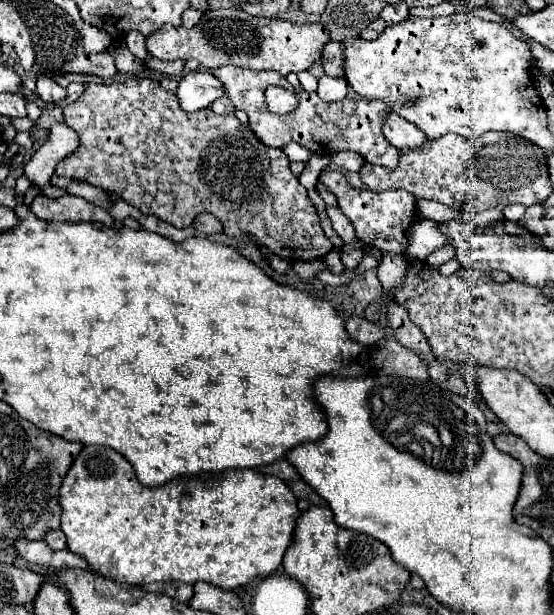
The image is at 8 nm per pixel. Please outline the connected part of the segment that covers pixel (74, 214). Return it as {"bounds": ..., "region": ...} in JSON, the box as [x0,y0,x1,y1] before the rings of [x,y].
{"bounds":[30,197,114,225],"region":[[[36,197],[30,205],[30,211],[38,219],[48,221],[100,221],[106,225],[114,223],[114,219],[102,207],[80,197]]]}

